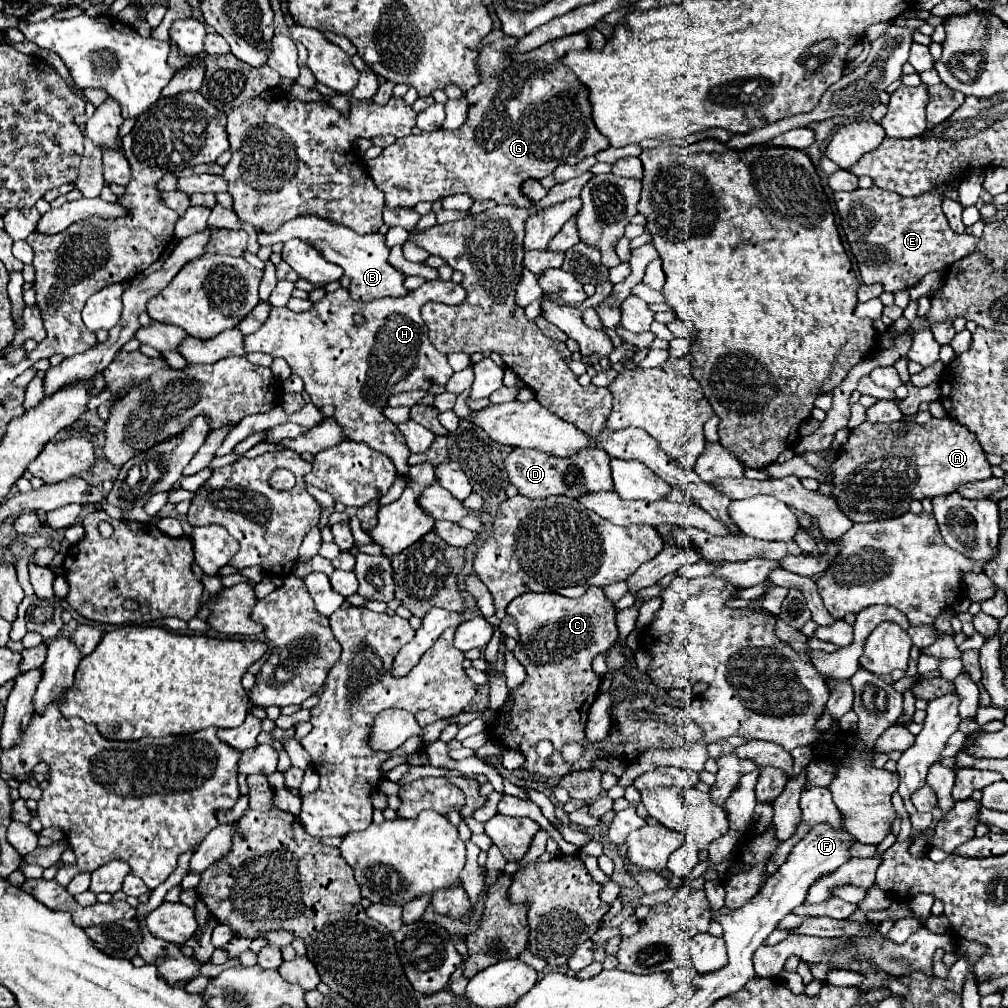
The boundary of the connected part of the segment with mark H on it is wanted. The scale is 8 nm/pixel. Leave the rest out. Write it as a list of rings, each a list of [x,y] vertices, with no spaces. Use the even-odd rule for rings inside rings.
[[[431,280],[425,282],[421,288],[413,290],[411,294],[403,298],[381,298],[371,302],[357,302],[351,300],[347,288],[339,288],[335,292],[325,294],[323,300],[319,300],[309,312],[291,312],[287,306],[273,308],[267,322],[255,332],[245,336],[247,352],[265,352],[271,356],[285,358],[291,366],[293,374],[301,376],[305,382],[305,390],[311,396],[311,402],[315,406],[333,404],[335,406],[335,418],[341,422],[343,432],[349,440],[365,442],[373,450],[379,450],[393,458],[395,468],[399,474],[409,472],[407,458],[411,456],[409,448],[405,446],[405,438],[399,432],[397,424],[393,424],[383,410],[387,408],[387,402],[397,392],[411,392],[411,390],[429,390],[433,384],[445,384],[453,370],[447,364],[447,354],[439,352],[435,346],[431,346],[427,338],[427,326],[421,318],[421,308],[427,302],[441,302],[441,304],[461,304],[467,298],[467,292],[461,284],[455,284],[451,280]],[[355,314],[363,316],[361,324],[355,324]]]

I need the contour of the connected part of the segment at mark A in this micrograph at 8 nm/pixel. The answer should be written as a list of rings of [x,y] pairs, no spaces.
[[[933,418],[927,424],[903,420],[891,424],[863,422],[851,430],[847,444],[841,446],[837,460],[833,462],[833,498],[839,510],[851,522],[873,522],[903,516],[913,500],[947,496],[957,492],[957,488],[965,486],[967,482],[979,482],[985,478],[991,478],[991,464],[987,462],[979,440],[953,418]]]

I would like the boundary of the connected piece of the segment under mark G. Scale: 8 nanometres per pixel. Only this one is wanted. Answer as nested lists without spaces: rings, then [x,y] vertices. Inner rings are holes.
[[[571,34],[567,38],[559,38],[547,46],[539,46],[539,50],[531,50],[531,54],[515,54],[515,58],[503,58],[503,50],[511,46],[515,38],[505,36],[485,46],[479,56],[481,82],[465,92],[469,102],[469,116],[465,124],[457,130],[439,128],[435,132],[421,132],[419,136],[397,138],[395,144],[387,146],[377,158],[367,160],[367,172],[371,174],[375,186],[383,190],[385,204],[395,208],[413,208],[417,202],[433,202],[437,198],[445,198],[451,194],[465,192],[473,200],[491,198],[497,204],[513,204],[513,206],[529,206],[527,198],[521,194],[521,184],[525,180],[537,180],[549,176],[559,164],[577,164],[587,156],[595,156],[597,152],[609,146],[607,138],[595,130],[591,122],[591,106],[587,100],[587,88],[559,64],[559,58],[569,50],[583,50],[589,46],[589,38],[585,34]]]

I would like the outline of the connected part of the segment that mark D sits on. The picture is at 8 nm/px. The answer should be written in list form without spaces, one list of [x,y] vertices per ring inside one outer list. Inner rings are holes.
[[[515,448],[505,460],[505,468],[511,484],[519,488],[519,494],[527,498],[545,498],[551,494],[563,494],[577,498],[577,494],[613,490],[609,454],[605,450],[583,450],[583,454],[571,458],[555,458],[539,450],[521,450]]]

